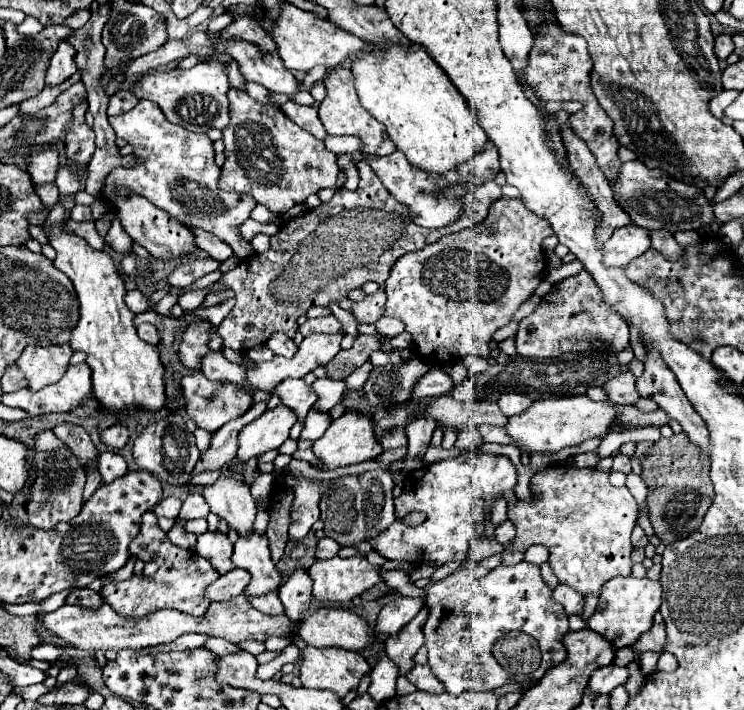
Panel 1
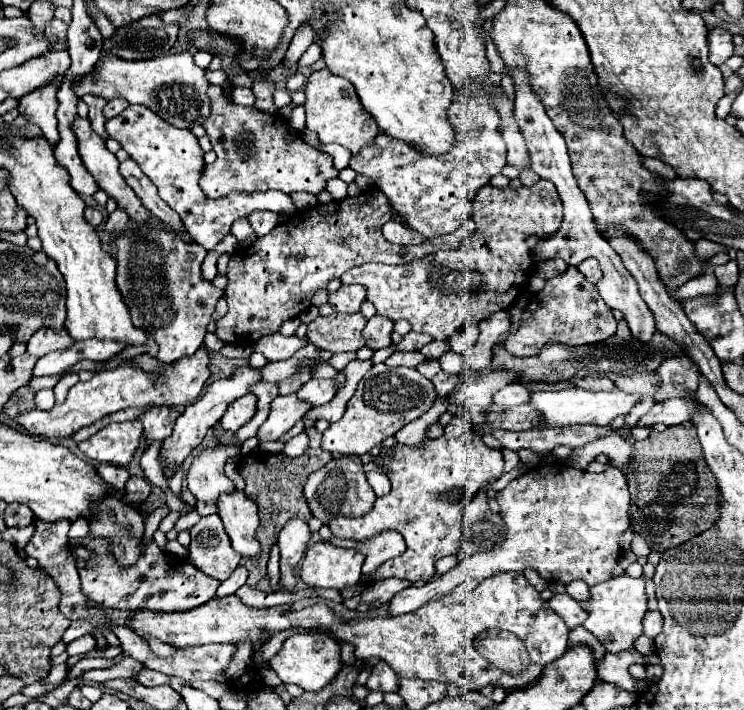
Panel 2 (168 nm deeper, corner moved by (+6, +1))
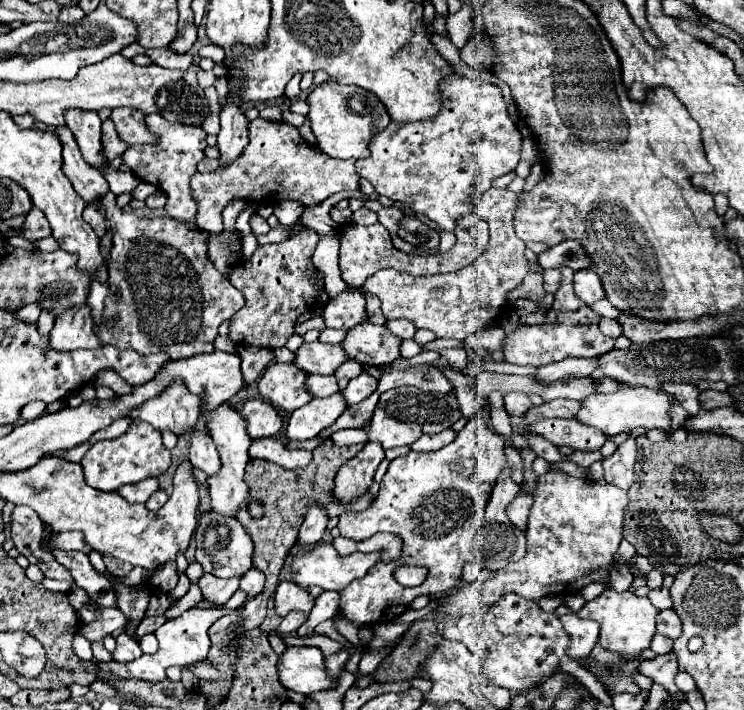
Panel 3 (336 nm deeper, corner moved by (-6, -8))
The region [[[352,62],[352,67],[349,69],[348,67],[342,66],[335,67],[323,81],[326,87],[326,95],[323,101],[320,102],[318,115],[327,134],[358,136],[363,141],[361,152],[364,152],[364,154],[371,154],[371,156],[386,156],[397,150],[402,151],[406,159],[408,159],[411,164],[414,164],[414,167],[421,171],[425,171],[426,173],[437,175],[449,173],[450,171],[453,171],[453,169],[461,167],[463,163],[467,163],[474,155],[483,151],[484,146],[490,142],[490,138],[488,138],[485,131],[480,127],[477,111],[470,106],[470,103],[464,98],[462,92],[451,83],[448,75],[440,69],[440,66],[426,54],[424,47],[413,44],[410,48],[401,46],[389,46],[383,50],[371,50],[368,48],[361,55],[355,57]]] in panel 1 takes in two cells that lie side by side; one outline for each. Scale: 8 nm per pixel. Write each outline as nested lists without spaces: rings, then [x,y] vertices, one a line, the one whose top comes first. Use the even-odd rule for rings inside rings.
[[[413,44],[410,48],[401,46],[389,46],[383,50],[368,48],[352,62],[351,71],[355,77],[355,88],[362,107],[374,119],[384,124],[385,131],[397,150],[402,151],[406,159],[417,169],[437,175],[449,173],[470,161],[490,142],[490,138],[480,127],[477,111],[451,83],[440,66],[426,54],[424,47]]]
[[[335,67],[323,82],[326,87],[326,95],[323,101],[320,102],[318,115],[327,134],[358,136],[363,141],[361,152],[371,154],[371,156],[386,156],[397,151],[394,142],[385,131],[384,124],[374,119],[362,107],[356,92],[355,77],[351,68]]]

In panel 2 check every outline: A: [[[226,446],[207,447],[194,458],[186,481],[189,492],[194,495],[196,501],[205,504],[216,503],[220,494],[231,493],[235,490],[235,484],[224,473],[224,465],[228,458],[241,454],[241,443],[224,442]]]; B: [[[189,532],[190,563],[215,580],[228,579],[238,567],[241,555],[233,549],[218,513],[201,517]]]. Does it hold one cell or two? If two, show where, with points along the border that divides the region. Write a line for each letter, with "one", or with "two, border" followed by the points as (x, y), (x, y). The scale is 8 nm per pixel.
A: one
B: one

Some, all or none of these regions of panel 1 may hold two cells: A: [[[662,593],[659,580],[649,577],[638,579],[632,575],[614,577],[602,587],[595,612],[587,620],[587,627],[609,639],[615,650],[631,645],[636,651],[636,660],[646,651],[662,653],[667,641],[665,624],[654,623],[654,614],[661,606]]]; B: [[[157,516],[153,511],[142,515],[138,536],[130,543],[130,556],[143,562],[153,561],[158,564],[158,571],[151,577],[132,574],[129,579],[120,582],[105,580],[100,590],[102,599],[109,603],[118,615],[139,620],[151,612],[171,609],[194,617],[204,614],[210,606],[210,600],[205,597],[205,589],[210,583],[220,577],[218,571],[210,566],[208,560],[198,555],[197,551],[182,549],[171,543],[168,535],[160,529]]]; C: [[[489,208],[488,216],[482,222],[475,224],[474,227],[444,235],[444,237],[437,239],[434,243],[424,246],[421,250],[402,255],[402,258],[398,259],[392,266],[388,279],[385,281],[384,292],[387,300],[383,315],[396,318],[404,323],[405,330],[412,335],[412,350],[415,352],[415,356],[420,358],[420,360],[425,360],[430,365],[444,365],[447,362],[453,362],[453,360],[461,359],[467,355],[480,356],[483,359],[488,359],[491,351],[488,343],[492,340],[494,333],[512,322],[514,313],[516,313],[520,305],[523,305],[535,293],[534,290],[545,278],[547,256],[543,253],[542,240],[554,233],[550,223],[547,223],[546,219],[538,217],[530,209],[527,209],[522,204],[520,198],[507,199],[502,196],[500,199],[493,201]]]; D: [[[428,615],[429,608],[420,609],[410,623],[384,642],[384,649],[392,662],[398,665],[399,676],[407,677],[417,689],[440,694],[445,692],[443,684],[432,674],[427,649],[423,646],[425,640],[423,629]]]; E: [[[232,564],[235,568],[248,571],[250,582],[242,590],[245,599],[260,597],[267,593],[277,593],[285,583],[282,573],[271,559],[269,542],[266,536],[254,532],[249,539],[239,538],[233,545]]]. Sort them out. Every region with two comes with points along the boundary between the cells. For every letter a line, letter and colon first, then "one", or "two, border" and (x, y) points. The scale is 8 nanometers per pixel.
A: two, border (655, 624), (643, 634), (631, 645)
B: one
C: one
D: two, border (423, 646), (413, 655), (412, 665), (405, 673), (405, 676)
E: one

